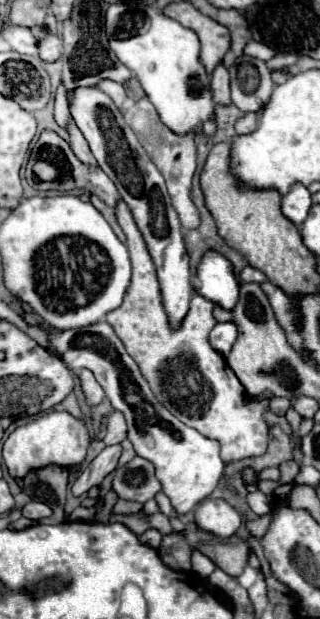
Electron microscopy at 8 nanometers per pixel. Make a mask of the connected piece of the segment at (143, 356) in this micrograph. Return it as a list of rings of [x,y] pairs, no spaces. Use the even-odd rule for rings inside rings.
[[[119,201],[119,207],[115,207],[115,211],[117,221],[127,237],[133,277],[123,305],[107,313],[107,323],[115,329],[127,353],[137,361],[141,375],[151,385],[157,401],[187,427],[199,429],[203,437],[219,441],[221,459],[227,465],[247,457],[265,455],[269,443],[269,423],[265,421],[269,399],[247,399],[245,387],[239,377],[231,371],[225,357],[211,347],[209,333],[217,325],[217,319],[213,317],[215,303],[195,291],[191,297],[191,307],[179,327],[171,327],[163,307],[163,295],[155,275],[155,265],[151,261],[143,235],[139,233],[131,211],[123,201]]]

